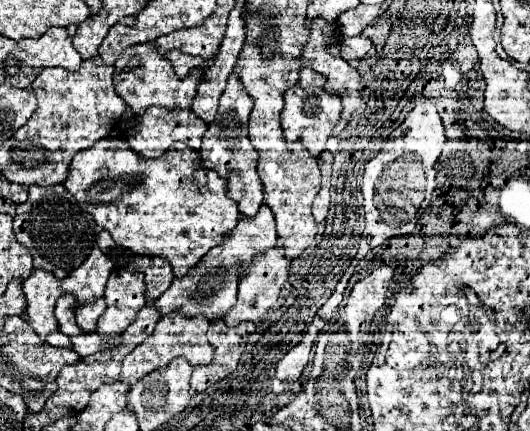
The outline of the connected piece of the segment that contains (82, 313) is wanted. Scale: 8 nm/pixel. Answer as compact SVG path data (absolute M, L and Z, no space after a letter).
M96 299L92 303L82 303L76 309L76 323L84 333L94 333L96 331L96 321L98 317L104 313L106 301L104 299Z

